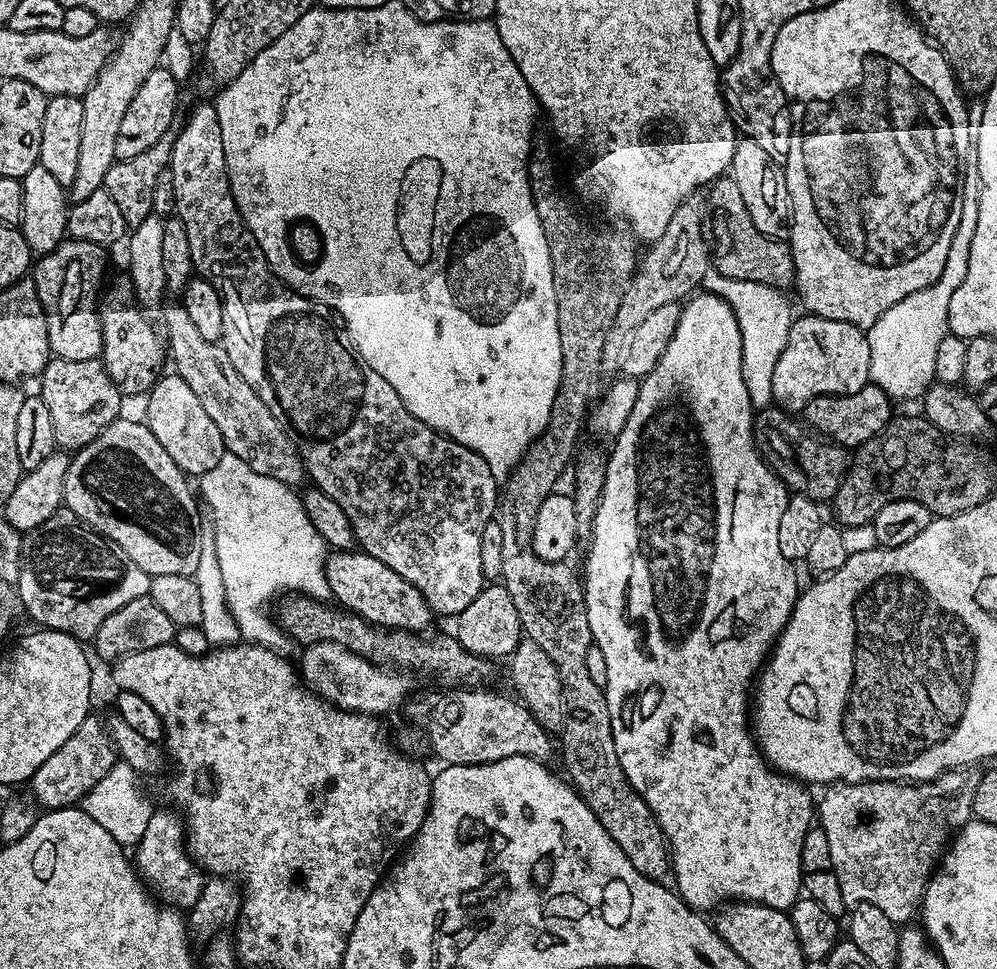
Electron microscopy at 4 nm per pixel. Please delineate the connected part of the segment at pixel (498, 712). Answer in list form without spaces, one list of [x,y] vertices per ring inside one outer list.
[[[452,686],[449,692],[420,692],[409,695],[402,705],[402,712],[408,715],[412,724],[417,724],[424,731],[430,747],[444,764],[470,766],[471,764],[489,764],[511,756],[529,756],[535,760],[547,761],[547,756],[554,748],[553,737],[542,725],[528,713],[527,708],[515,699],[507,700],[494,692],[483,692],[483,687]]]

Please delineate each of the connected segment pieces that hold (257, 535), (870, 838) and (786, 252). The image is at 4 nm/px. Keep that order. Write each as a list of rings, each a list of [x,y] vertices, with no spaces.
[[[229,454],[221,458],[214,470],[199,477],[198,492],[214,526],[226,602],[237,624],[239,639],[274,642],[278,656],[289,657],[291,639],[282,635],[273,613],[272,616],[268,613],[267,604],[285,594],[299,594],[325,602],[333,599],[324,570],[330,549],[322,534],[314,530],[310,518],[306,518],[303,499],[283,482],[258,474],[241,458]]]
[[[953,770],[943,772],[936,780],[925,780],[923,782],[901,782],[898,780],[867,780],[861,784],[845,784],[837,782],[827,785],[823,789],[824,797],[818,800],[818,826],[826,834],[827,842],[830,846],[830,862],[834,874],[838,878],[838,886],[842,886],[842,898],[846,898],[849,906],[870,902],[870,906],[878,906],[878,910],[883,910],[886,918],[898,926],[905,925],[911,920],[911,916],[917,915],[918,909],[922,903],[922,897],[929,880],[932,879],[932,873],[937,867],[938,861],[943,857],[946,851],[946,845],[952,837],[973,819],[972,802],[974,800],[974,790],[980,781],[979,775],[973,774],[968,770]]]
[[[725,174],[707,185],[707,192],[708,197],[703,197],[702,207],[708,254],[715,272],[742,282],[762,282],[771,288],[791,289],[796,278],[792,249],[783,239],[762,234],[762,230],[754,226],[750,210],[746,210],[746,202],[742,202],[738,182],[734,182],[731,174]]]

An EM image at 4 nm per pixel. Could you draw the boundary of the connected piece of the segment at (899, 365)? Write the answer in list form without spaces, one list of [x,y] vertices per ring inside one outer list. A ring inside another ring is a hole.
[[[969,155],[964,171],[964,193],[962,194],[962,218],[958,218],[958,230],[950,242],[950,254],[946,254],[946,266],[940,277],[928,288],[918,290],[902,302],[890,306],[874,326],[867,329],[870,342],[870,381],[888,395],[893,402],[899,400],[919,401],[936,380],[934,362],[938,358],[938,342],[949,335],[948,311],[954,290],[962,286],[966,268],[970,266],[970,242],[974,242],[974,226],[978,226],[978,158]]]

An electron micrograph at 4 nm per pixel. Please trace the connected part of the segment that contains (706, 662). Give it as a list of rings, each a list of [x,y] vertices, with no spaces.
[[[711,294],[693,295],[681,307],[678,326],[674,330],[674,338],[670,338],[666,350],[662,350],[662,358],[658,358],[658,366],[654,366],[654,370],[650,370],[650,374],[642,377],[639,381],[639,386],[640,389],[638,390],[637,401],[634,403],[634,410],[631,411],[630,418],[626,421],[626,426],[623,426],[621,432],[611,441],[612,453],[609,451],[606,456],[602,498],[598,502],[598,510],[592,519],[592,531],[590,539],[587,541],[587,543],[589,542],[588,557],[584,560],[584,572],[582,568],[584,605],[586,606],[586,614],[588,615],[590,630],[592,631],[592,643],[598,650],[602,650],[602,654],[606,658],[606,686],[603,690],[604,697],[608,703],[608,709],[610,710],[610,726],[614,730],[614,750],[618,754],[618,762],[624,771],[624,779],[644,799],[649,810],[655,812],[658,826],[664,831],[664,839],[668,841],[670,853],[670,872],[673,877],[676,875],[674,888],[684,903],[697,910],[705,910],[704,908],[712,907],[712,909],[715,909],[725,902],[751,902],[754,904],[765,904],[771,908],[788,910],[802,896],[802,881],[804,879],[802,842],[806,838],[809,828],[813,827],[814,824],[814,796],[812,800],[811,794],[808,793],[811,791],[801,781],[773,770],[768,761],[764,759],[759,747],[754,743],[754,736],[750,731],[749,693],[753,691],[754,681],[759,677],[760,669],[764,667],[776,643],[776,637],[780,635],[781,630],[786,626],[786,622],[796,605],[798,587],[796,588],[796,572],[792,569],[795,567],[793,561],[787,560],[782,554],[782,550],[778,550],[778,522],[782,518],[782,510],[786,510],[786,502],[790,493],[781,480],[778,479],[776,473],[764,463],[764,459],[760,457],[760,451],[757,450],[756,445],[752,442],[754,409],[750,402],[750,394],[746,394],[746,382],[742,378],[742,336],[738,330],[738,322],[734,318],[732,307],[721,296]]]

